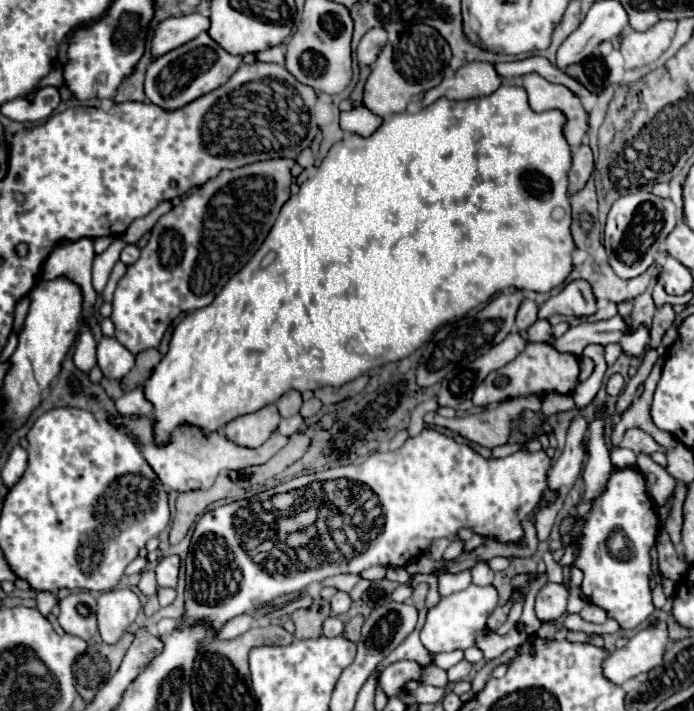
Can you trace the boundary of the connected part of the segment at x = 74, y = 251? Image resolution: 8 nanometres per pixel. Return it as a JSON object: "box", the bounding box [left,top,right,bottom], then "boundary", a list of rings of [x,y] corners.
{"box":[42,238,96,314],"boundary":[[[78,238],[76,242],[58,242],[42,266],[42,278],[54,280],[66,276],[82,288],[84,314],[92,314],[96,292],[92,288],[90,268],[94,260],[94,238]]]}

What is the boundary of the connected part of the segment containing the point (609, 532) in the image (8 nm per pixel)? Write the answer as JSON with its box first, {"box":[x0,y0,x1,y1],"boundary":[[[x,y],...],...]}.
{"box":[574,468,660,630],"boundary":[[[624,468],[614,470],[606,492],[596,500],[590,516],[584,522],[580,548],[576,552],[574,566],[582,568],[584,580],[582,580],[582,594],[588,602],[600,606],[608,618],[616,620],[622,630],[634,630],[640,624],[648,620],[648,616],[654,612],[652,604],[652,590],[650,590],[650,574],[652,574],[652,556],[650,550],[656,546],[656,538],[660,532],[660,518],[658,518],[658,506],[650,498],[646,490],[644,476],[636,468]]]}

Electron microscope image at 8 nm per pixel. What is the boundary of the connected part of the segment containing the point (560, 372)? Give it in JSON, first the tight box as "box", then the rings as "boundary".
{"box":[474,344,578,406],"boundary":[[[528,344],[522,354],[518,354],[510,364],[488,374],[488,378],[474,390],[474,406],[488,406],[492,402],[504,402],[508,398],[538,394],[546,396],[548,392],[572,394],[578,384],[578,358],[574,354],[562,354],[548,344]]]}

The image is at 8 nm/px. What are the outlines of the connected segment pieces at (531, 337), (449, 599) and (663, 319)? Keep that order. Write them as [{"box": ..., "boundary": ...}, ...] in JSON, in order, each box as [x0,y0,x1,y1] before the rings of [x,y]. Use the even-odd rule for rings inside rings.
[{"box":[528,320,552,342],"boundary":[[[536,320],[528,328],[528,342],[548,342],[552,336],[552,328],[548,320]]]},{"box":[420,584,498,654],"boundary":[[[470,584],[466,590],[460,590],[442,598],[436,608],[428,610],[426,624],[420,632],[420,640],[430,654],[466,650],[474,646],[478,634],[486,630],[486,620],[496,606],[498,606],[498,592],[494,586]]]},{"box":[650,304,675,348],"boundary":[[[664,304],[664,306],[660,306],[660,308],[656,310],[654,322],[652,322],[652,328],[650,328],[650,332],[652,332],[650,346],[652,346],[652,348],[656,348],[656,346],[661,343],[662,337],[666,330],[673,325],[675,318],[674,308],[672,308],[670,304]]]}]

